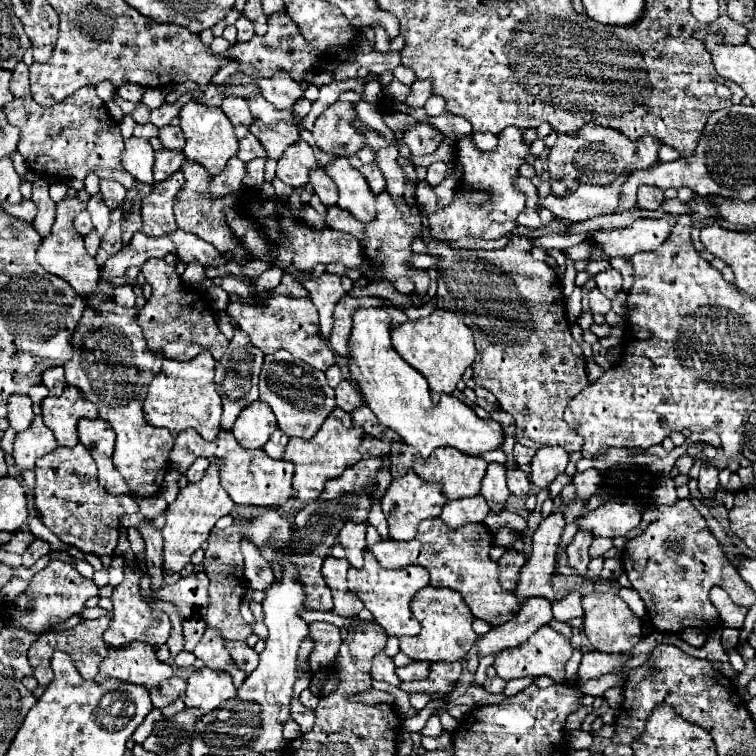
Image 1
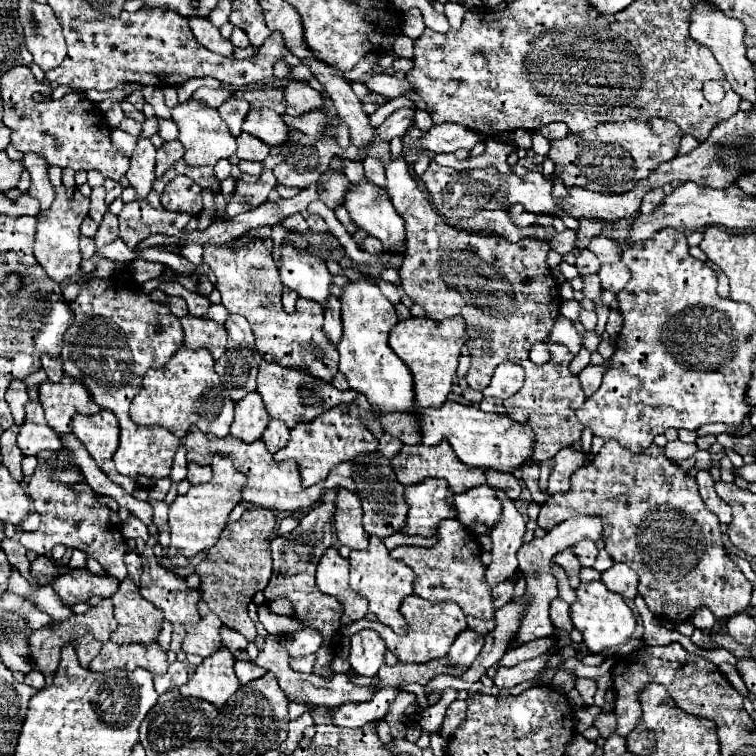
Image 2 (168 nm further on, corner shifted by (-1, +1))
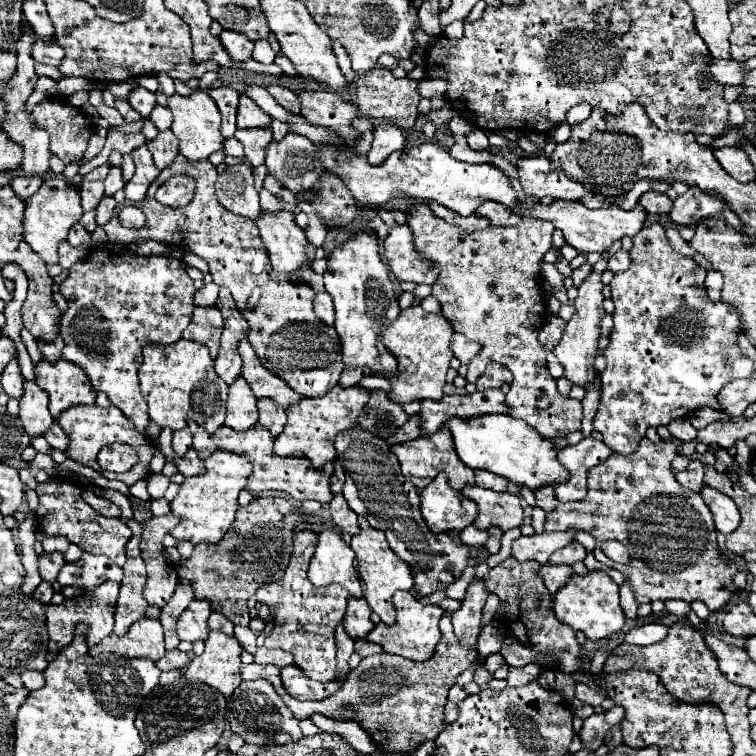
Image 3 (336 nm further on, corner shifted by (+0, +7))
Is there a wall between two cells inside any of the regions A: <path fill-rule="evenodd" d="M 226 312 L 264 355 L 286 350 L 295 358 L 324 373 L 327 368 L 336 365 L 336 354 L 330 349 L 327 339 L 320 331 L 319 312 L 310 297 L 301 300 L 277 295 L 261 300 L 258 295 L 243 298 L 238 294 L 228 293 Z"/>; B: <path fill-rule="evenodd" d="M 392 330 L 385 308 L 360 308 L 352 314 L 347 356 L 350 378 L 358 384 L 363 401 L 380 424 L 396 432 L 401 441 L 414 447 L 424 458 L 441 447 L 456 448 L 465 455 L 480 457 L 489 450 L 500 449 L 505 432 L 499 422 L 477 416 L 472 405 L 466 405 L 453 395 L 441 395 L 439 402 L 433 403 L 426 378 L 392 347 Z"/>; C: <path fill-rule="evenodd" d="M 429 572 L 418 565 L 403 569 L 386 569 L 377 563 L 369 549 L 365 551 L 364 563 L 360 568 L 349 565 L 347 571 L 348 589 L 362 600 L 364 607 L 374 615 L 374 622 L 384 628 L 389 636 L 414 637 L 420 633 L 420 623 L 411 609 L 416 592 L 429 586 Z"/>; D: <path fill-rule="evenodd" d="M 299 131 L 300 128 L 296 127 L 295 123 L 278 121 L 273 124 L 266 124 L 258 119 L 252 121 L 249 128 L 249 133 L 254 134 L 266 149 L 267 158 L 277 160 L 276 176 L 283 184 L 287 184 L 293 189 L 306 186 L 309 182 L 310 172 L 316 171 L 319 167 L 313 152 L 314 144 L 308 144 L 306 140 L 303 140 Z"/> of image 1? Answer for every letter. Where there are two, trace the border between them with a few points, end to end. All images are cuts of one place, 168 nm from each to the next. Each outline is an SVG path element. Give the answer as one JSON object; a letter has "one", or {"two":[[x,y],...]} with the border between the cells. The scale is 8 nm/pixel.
{"A":"one","B":"one","C":"one","D":{"two":[[301,137],[292,143],[278,160]]}}

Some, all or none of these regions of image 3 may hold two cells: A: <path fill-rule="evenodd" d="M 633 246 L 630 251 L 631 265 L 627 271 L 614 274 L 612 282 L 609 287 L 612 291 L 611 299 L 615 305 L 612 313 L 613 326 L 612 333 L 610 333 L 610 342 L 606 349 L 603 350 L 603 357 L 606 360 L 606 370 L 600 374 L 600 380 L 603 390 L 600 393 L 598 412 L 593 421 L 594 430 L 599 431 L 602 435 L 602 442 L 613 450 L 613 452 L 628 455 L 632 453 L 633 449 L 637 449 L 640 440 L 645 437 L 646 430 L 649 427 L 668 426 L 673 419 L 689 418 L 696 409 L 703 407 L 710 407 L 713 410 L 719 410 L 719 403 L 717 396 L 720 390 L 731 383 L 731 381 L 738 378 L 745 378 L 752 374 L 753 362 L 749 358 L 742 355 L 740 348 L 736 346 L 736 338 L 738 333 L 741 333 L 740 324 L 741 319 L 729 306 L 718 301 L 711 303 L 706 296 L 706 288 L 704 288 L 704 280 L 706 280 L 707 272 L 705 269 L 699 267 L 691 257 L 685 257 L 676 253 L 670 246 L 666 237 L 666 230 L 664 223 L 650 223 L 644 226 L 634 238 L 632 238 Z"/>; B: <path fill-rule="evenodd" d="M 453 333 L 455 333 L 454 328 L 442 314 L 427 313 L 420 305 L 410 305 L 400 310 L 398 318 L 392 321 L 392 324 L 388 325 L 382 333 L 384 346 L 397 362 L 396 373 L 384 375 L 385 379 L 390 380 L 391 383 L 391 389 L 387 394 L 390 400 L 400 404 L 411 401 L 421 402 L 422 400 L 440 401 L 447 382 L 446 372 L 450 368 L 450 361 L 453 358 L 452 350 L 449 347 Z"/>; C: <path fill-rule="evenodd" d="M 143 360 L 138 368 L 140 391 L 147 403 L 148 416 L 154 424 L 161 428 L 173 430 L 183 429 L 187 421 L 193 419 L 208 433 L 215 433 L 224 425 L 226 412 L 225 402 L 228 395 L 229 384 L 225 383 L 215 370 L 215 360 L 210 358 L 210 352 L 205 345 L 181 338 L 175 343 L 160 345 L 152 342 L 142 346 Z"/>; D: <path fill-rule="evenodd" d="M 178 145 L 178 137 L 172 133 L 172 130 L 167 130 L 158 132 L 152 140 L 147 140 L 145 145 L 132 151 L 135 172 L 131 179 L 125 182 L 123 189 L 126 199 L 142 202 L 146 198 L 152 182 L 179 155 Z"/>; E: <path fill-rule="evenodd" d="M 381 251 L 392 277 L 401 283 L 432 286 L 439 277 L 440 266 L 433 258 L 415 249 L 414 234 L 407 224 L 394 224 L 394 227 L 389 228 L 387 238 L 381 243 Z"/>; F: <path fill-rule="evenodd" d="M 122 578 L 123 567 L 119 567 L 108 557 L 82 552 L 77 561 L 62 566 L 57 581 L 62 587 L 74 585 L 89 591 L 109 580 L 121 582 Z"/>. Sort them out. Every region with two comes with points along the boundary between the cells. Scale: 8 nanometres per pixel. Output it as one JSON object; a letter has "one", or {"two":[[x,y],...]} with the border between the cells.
{"A":"one","B":"one","C":"one","D":{"two":[[145,145],[152,156],[153,163],[161,171]]},"E":"one","F":"one"}

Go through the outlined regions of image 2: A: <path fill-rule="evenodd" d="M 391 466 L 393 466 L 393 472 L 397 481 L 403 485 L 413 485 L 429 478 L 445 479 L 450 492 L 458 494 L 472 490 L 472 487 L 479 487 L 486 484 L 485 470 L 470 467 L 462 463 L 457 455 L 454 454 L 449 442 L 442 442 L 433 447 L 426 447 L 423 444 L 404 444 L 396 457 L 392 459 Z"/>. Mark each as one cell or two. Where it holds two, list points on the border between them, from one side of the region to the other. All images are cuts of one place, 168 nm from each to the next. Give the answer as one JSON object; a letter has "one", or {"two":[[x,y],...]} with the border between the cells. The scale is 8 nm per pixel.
{"A":"one"}

